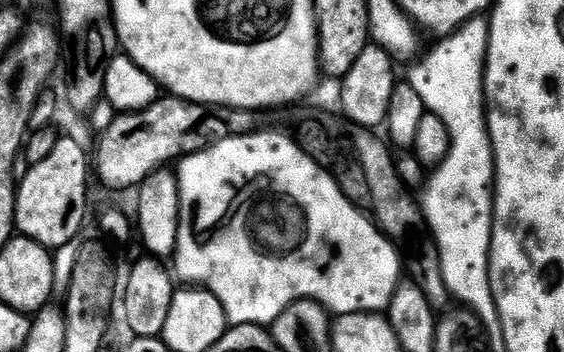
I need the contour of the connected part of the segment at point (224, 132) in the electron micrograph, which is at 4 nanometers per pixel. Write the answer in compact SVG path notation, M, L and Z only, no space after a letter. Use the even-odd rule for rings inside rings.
M164 96L144 110L135 114L120 114L101 131L99 142L94 150L94 170L98 172L103 184L114 189L124 190L136 188L148 178L156 169L161 169L168 161L186 154L207 151L213 144L224 138L237 138L240 134L258 134L265 129L259 113L254 110L217 109L211 110L208 106L187 102L181 98Z

